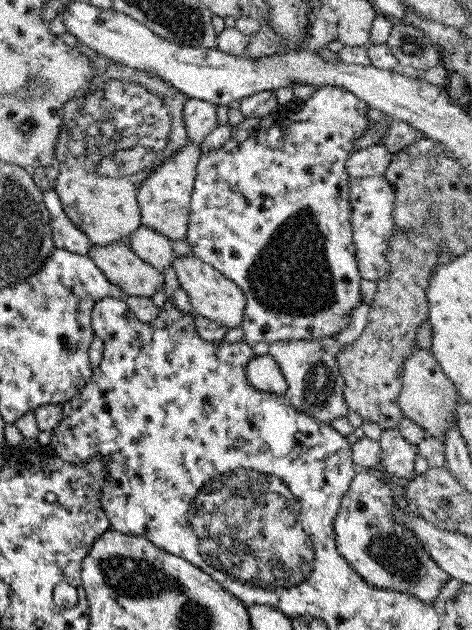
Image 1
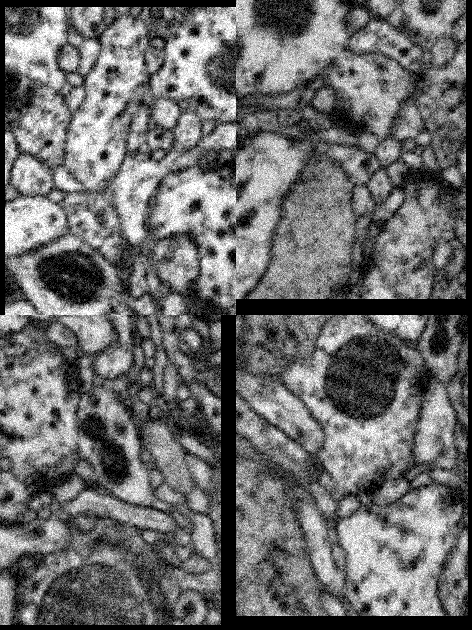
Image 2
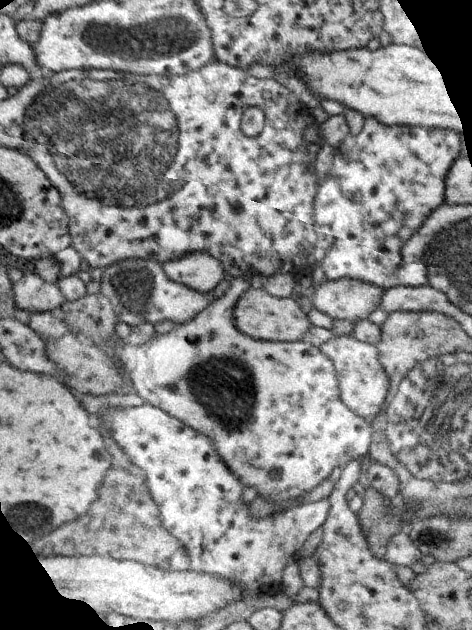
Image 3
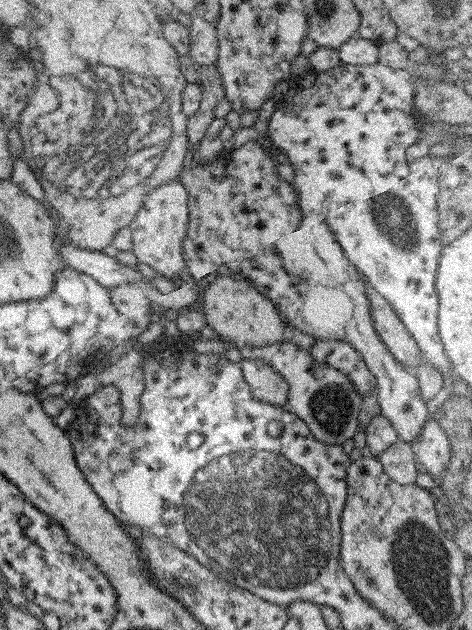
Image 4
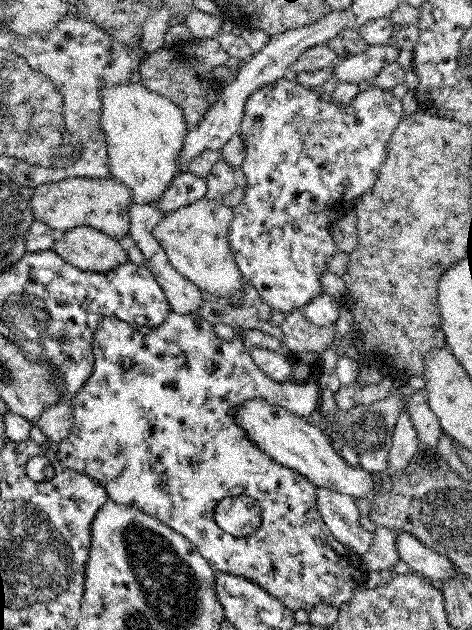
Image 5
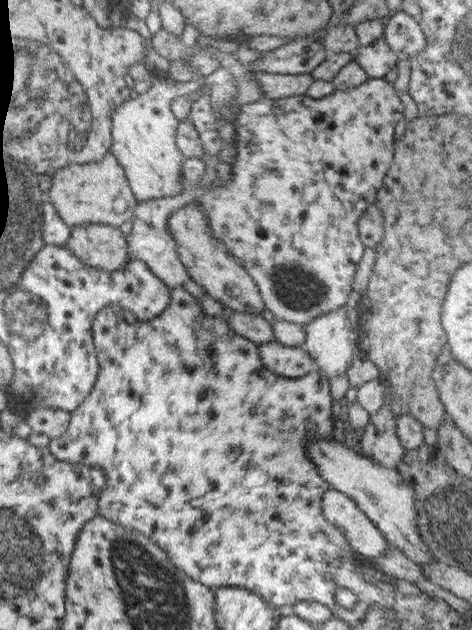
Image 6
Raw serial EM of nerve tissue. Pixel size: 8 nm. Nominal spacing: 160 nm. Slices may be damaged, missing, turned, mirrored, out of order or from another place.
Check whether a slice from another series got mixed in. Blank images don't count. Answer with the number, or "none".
2

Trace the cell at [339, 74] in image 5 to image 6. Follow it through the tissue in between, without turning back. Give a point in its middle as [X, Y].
[375, 60]

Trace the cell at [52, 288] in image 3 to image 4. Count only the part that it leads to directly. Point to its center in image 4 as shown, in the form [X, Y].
[431, 450]

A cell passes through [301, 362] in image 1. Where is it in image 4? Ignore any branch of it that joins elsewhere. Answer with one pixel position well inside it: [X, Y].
[328, 402]

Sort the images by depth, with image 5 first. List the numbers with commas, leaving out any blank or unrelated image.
5, 6, 1, 3, 4

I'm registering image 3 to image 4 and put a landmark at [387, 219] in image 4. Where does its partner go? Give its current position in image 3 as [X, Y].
[177, 465]

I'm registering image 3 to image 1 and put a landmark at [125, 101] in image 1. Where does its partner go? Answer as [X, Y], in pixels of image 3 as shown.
[454, 443]

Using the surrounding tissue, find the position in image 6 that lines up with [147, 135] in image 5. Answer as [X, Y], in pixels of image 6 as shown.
[138, 133]

